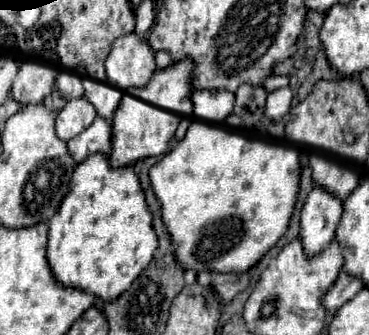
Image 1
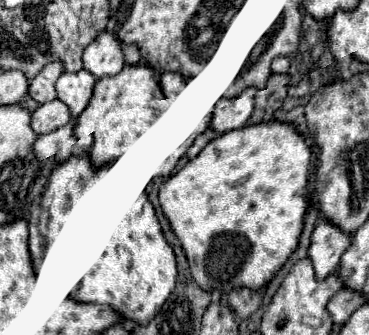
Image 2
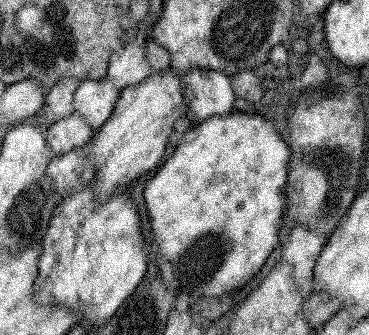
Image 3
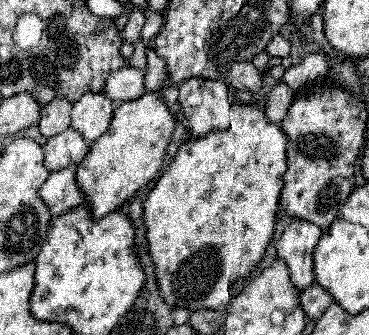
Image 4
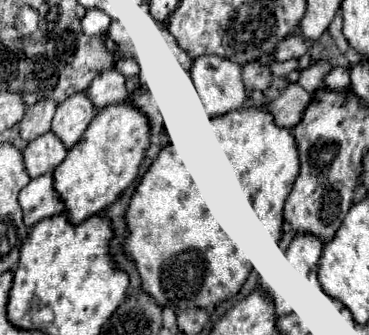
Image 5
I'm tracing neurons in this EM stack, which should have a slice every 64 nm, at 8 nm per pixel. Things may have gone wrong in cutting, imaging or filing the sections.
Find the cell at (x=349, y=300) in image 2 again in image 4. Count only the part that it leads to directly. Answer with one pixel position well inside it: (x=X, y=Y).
(x=316, y=300)

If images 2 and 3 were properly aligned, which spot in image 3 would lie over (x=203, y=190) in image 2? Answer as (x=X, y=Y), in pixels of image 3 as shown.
(x=193, y=184)

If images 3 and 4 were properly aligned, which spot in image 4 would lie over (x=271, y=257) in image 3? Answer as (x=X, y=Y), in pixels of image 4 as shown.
(x=271, y=246)

